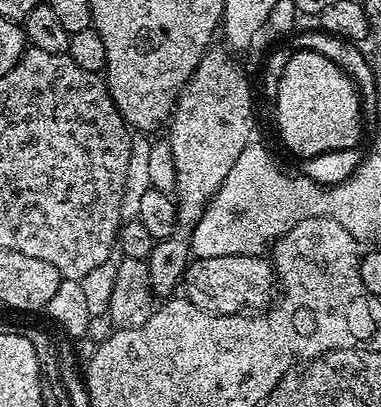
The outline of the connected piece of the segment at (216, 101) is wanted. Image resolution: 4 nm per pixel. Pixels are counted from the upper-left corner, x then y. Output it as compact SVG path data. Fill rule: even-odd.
M210 48L205 51L204 56L201 57L201 63L195 68L195 72L189 78L188 84L184 86L181 90L181 95L177 97L177 104L173 107L173 113L167 123L167 129L169 129L169 138L167 137L167 149L169 155L173 157L173 172L175 175L175 201L177 204L177 230L163 239L158 239L154 243L153 248L149 254L146 261L148 266L148 276L149 276L149 287L152 293L159 298L170 297L176 290L175 286L180 285L180 282L184 279L184 274L187 266L189 265L192 257L192 232L198 224L198 220L202 218L203 212L209 206L210 202L213 201L213 197L217 194L217 189L223 184L223 180L227 180L227 172L231 172L231 168L235 168L235 160L239 160L239 152L243 152L243 148L247 148L254 141L253 129L257 126L257 118L253 115L253 90L249 87L249 78L245 75L245 70L236 62L235 59L229 58L233 57L230 51L225 48L220 48L221 50L216 50L216 48Z

